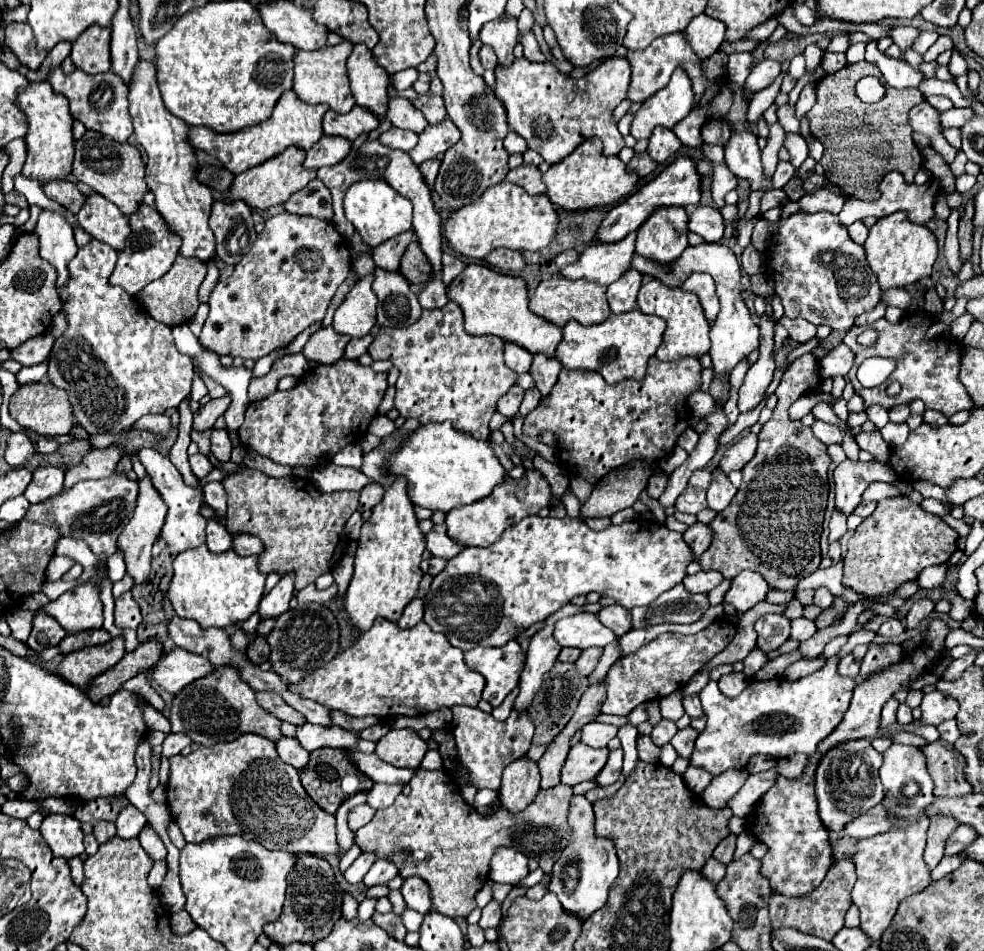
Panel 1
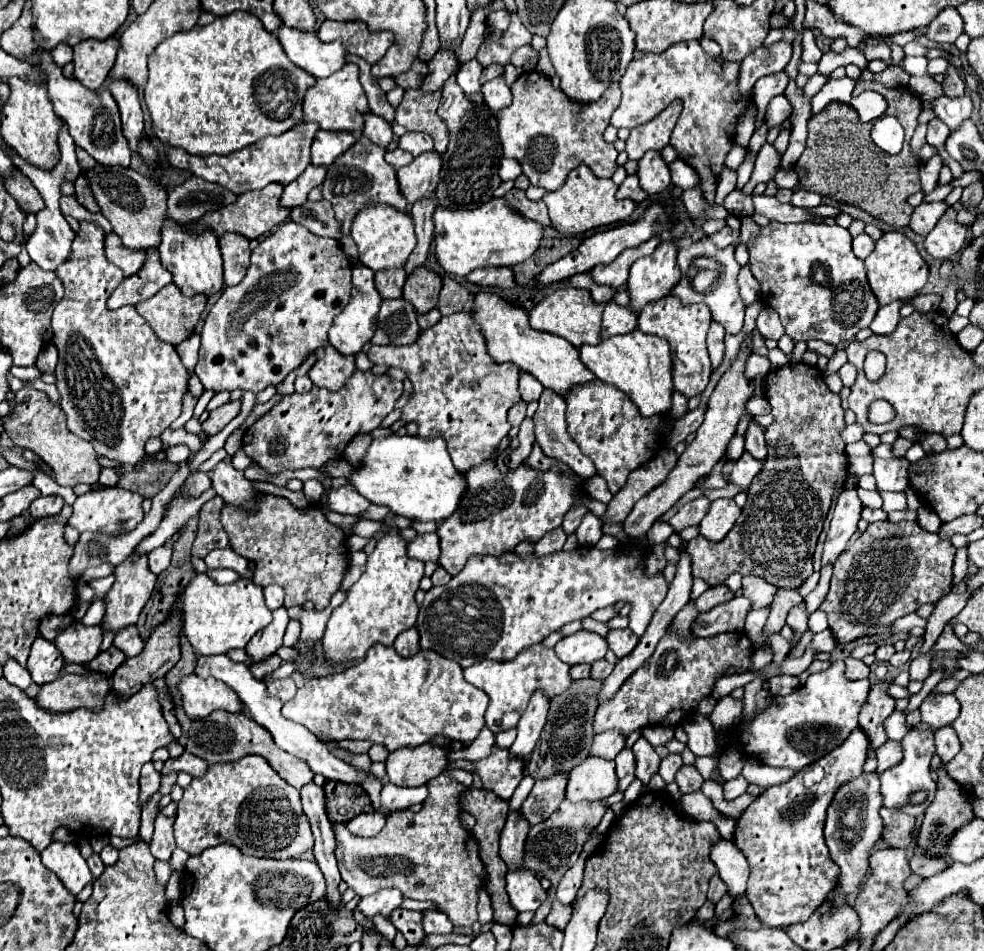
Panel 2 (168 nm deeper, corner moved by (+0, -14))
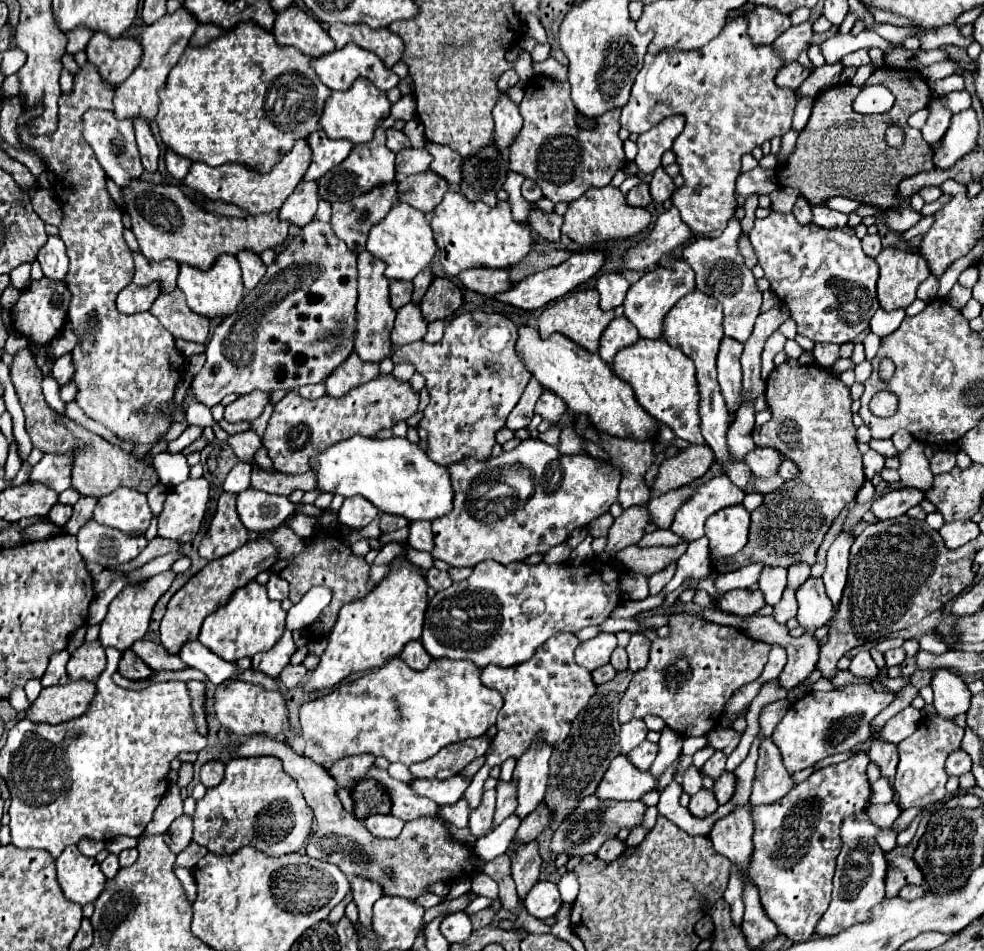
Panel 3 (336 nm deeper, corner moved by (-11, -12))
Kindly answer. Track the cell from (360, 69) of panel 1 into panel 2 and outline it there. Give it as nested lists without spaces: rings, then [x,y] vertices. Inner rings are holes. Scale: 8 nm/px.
[[[367,112],[365,114],[365,124],[363,124],[363,136],[367,136],[371,142],[385,148],[393,138],[391,124],[385,118],[381,118],[381,116],[373,114],[373,112]]]

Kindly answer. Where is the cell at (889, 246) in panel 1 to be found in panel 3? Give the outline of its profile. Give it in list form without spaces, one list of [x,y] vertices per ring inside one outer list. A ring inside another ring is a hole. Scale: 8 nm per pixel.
[[[886,248],[876,256],[876,262],[880,266],[878,302],[886,312],[910,306],[918,286],[930,276],[926,260],[916,252]]]

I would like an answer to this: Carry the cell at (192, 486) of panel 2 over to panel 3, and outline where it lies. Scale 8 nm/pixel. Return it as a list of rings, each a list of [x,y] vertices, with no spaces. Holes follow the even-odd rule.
[[[206,478],[184,480],[182,484],[168,490],[164,510],[158,518],[158,534],[168,540],[190,542],[200,530],[210,484]]]

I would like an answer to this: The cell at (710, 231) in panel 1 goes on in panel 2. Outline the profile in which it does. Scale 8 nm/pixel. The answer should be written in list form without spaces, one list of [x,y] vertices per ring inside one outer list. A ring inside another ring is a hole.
[[[725,226],[723,230],[719,230],[719,232],[715,232],[715,234],[707,236],[707,238],[709,238],[717,248],[725,248],[725,246],[729,246],[729,244],[737,244],[739,230],[733,230],[733,228]]]

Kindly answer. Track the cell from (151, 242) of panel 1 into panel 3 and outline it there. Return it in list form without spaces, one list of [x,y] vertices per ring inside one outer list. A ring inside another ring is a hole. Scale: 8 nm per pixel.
[[[130,284],[126,286],[116,300],[116,308],[124,314],[136,314],[136,312],[146,312],[150,310],[152,302],[156,300],[156,296],[160,294],[160,286],[158,284],[150,284],[150,286],[136,286]]]

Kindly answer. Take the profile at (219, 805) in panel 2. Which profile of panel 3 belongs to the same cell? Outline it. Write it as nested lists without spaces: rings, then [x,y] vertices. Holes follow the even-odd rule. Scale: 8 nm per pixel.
[[[276,756],[228,762],[222,784],[208,788],[206,796],[198,800],[194,814],[194,842],[214,854],[232,854],[242,846],[254,846],[268,856],[290,854],[306,846],[312,828],[314,812]]]

